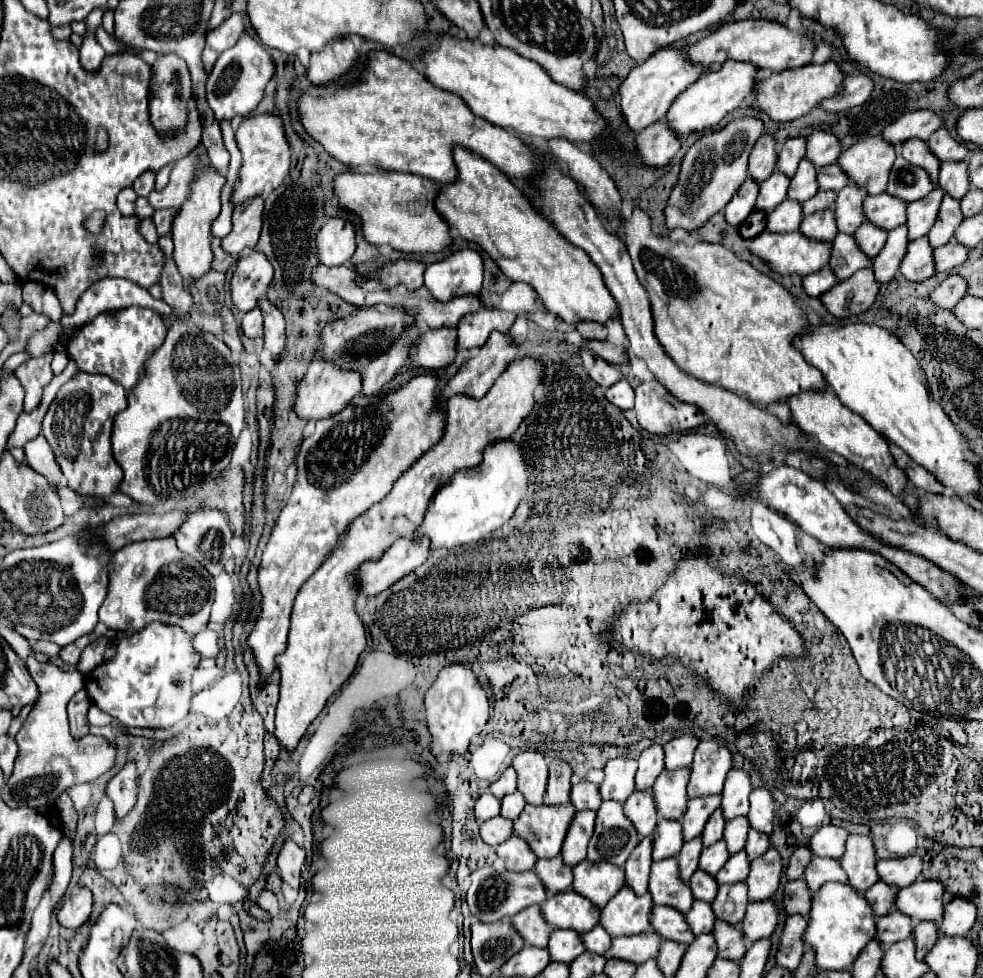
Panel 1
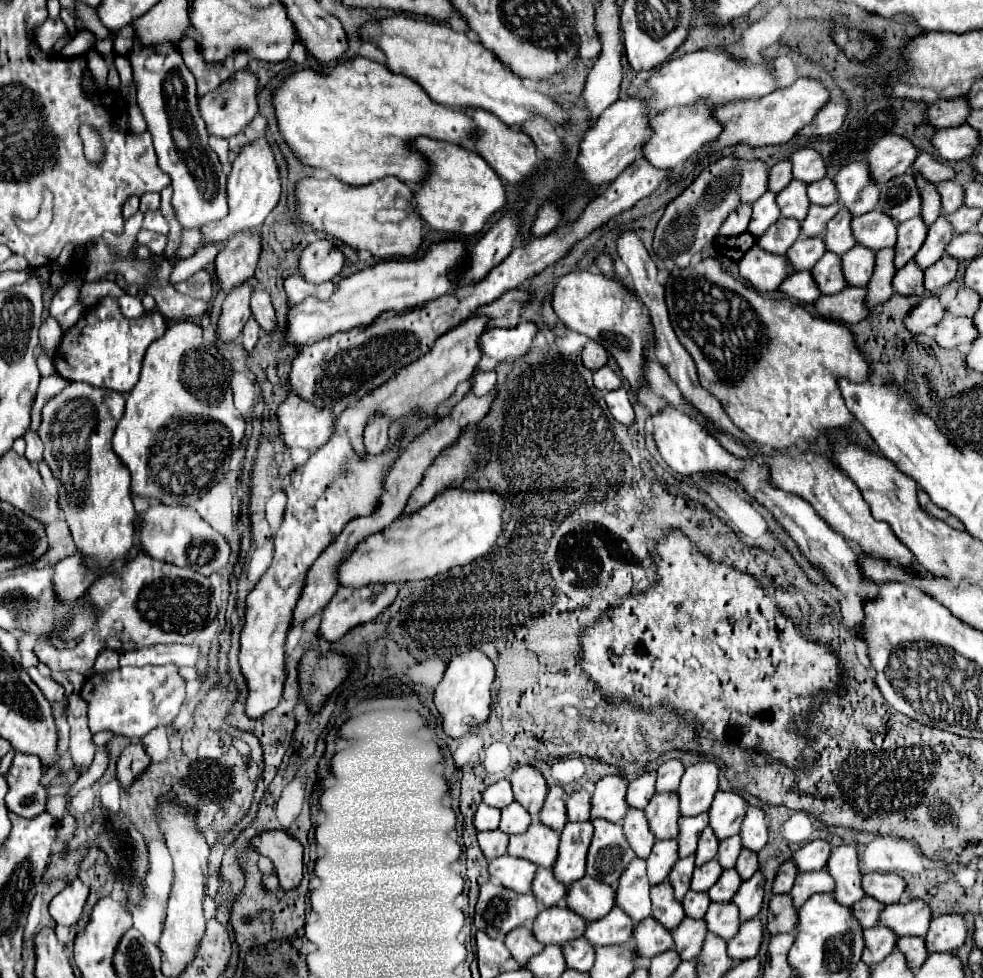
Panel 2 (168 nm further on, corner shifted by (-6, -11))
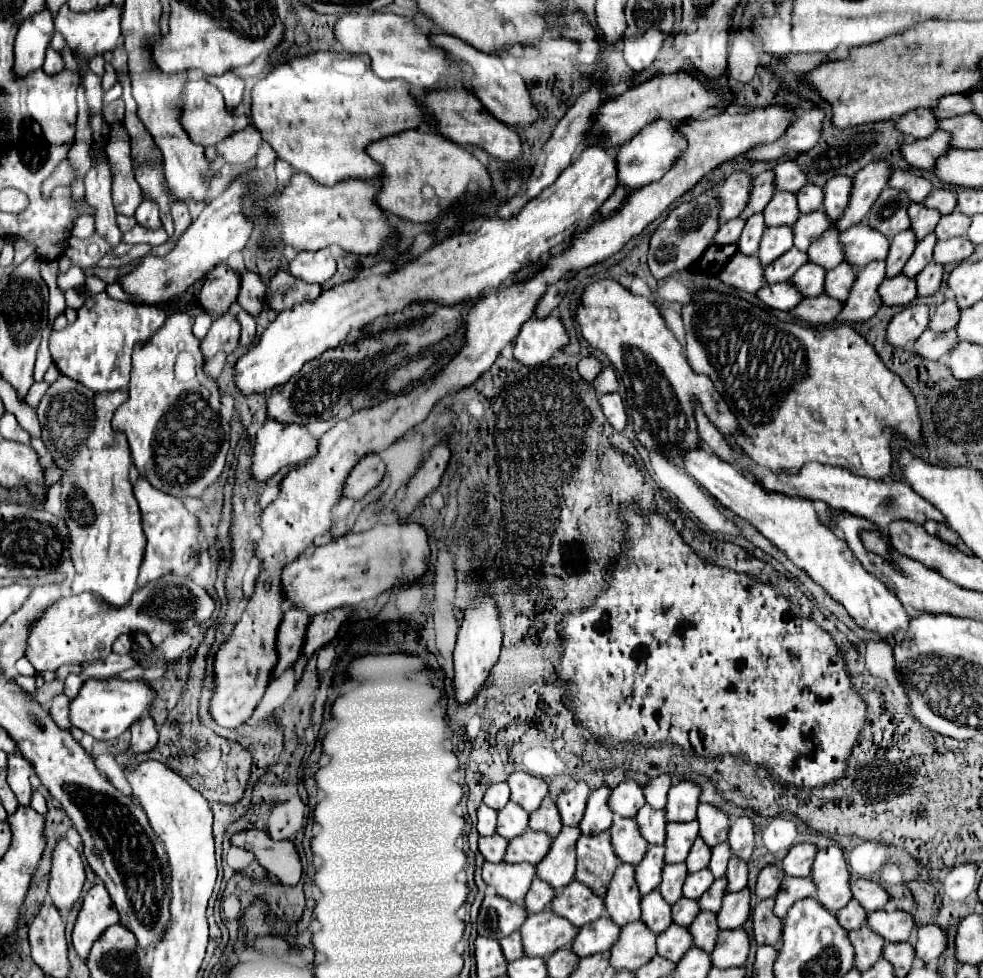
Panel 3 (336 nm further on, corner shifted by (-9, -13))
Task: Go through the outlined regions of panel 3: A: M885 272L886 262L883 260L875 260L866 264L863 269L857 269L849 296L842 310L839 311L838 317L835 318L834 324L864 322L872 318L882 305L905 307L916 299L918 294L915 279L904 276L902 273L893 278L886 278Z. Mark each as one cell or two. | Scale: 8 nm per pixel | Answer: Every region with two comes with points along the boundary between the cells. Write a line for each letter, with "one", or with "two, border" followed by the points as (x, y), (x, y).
A: two, border (886, 278), (877, 288), (878, 297), (882, 304)

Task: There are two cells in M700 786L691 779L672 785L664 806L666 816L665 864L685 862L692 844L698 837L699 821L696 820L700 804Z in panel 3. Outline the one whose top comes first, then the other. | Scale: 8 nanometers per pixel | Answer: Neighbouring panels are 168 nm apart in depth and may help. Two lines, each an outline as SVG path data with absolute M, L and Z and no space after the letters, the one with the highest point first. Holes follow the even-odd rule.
M684 779L672 785L664 806L666 822L691 822L696 820L700 804L700 786L691 779Z
M697 820L667 823L664 843L665 864L685 862L698 833L699 821Z

